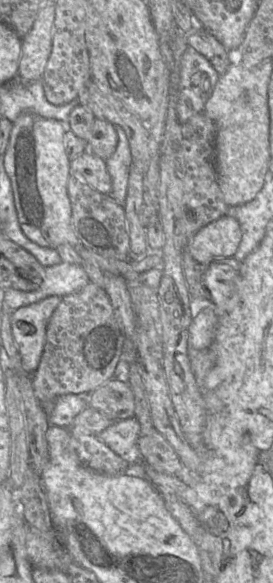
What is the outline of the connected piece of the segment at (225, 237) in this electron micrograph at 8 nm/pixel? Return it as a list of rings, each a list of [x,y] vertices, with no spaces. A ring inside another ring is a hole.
[[[229,215],[207,224],[188,241],[186,251],[202,265],[221,258],[231,258],[238,250],[242,229],[238,220]]]

